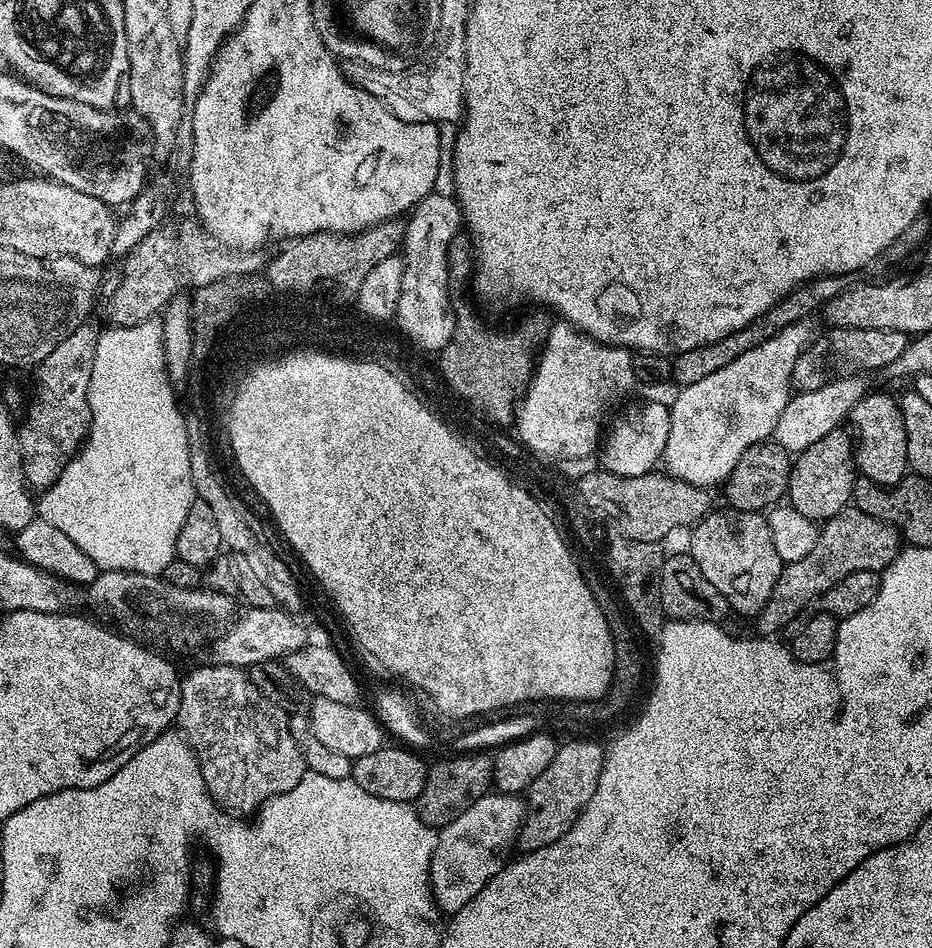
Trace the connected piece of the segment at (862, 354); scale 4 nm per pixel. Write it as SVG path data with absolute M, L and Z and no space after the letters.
M829 327L815 337L812 343L804 349L803 354L794 362L792 371L792 387L796 392L818 390L818 386L826 386L831 380L843 376L858 376L873 374L886 370L894 358L899 358L906 350L910 339L909 333L898 330L854 330L853 328Z

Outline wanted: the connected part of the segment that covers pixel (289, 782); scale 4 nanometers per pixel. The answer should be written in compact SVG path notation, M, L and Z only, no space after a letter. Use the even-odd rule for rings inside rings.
M207 663L181 679L180 705L175 723L178 728L180 724L179 731L196 755L202 778L216 803L232 814L252 814L271 796L294 790L294 786L302 782L306 771L304 755L294 742L294 734L290 734L289 713L274 706L270 698L262 695L258 686L254 686L254 682L248 678L245 669L229 664Z

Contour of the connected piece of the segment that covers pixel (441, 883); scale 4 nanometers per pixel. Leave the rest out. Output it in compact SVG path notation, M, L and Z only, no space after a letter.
M493 791L478 798L470 810L458 814L454 822L439 829L428 882L432 885L432 896L441 913L462 910L462 906L466 906L466 902L470 902L470 898L474 898L478 890L482 890L482 886L486 886L486 882L490 882L490 878L494 878L494 874L501 872L505 864L513 859L525 807L525 801L519 795Z

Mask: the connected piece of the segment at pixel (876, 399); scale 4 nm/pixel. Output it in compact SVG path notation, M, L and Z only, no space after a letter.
M871 391L855 404L848 420L855 432L854 455L859 473L884 487L892 487L904 479L909 466L905 418L902 417L899 401L884 392Z

